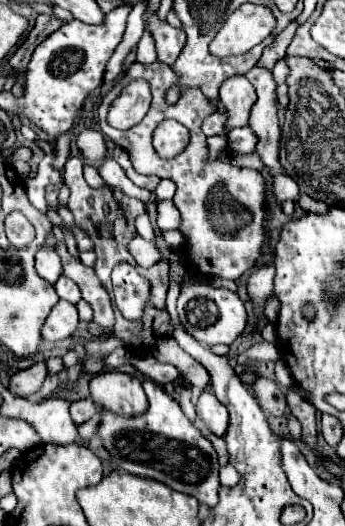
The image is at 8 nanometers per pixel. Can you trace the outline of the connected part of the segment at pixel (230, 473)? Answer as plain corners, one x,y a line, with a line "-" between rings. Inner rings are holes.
227,465
227,467
221,467
221,485
227,485
227,487
233,487
239,483
239,471
233,467
233,465

